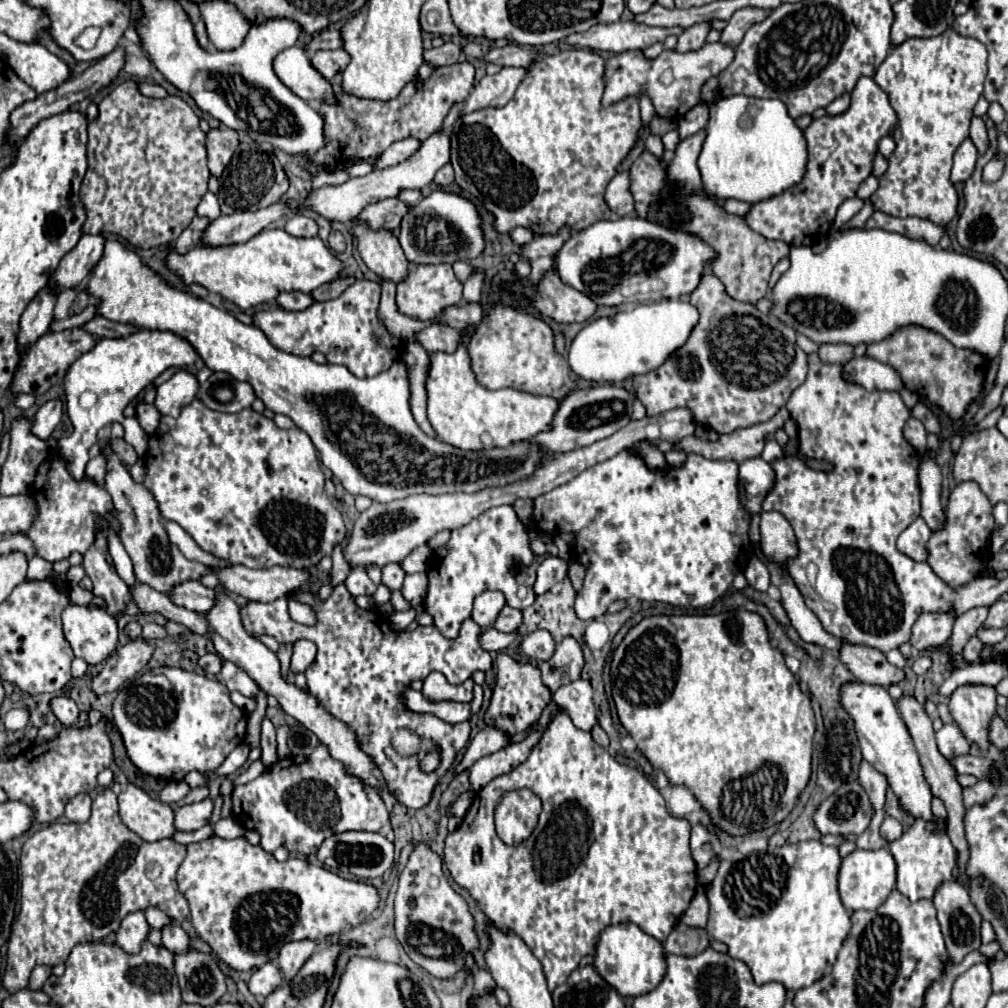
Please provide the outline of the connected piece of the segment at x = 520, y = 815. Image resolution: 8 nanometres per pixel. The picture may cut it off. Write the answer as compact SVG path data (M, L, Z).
M532 790L508 792L496 812L496 832L500 840L508 846L524 842L536 828L540 810L542 802Z

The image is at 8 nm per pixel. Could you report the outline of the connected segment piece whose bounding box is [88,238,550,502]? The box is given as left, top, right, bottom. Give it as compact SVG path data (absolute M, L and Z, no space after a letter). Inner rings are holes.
M114 238L106 240L104 254L92 272L88 292L100 298L100 304L98 304L100 316L114 320L114 322L136 324L148 330L170 330L186 338L196 348L196 352L202 356L204 364L210 370L228 372L236 380L248 382L254 388L256 396L266 404L268 410L292 418L294 424L312 438L312 444L316 446L322 464L328 470L332 470L334 478L340 480L344 490L354 496L362 494L376 502L392 502L410 494L478 492L482 488L498 488L498 486L526 480L536 472L536 468L544 462L544 458L550 458L550 454L546 454L546 450L536 446L532 440L514 442L506 448L466 452L434 438L436 432L426 418L424 376L428 372L428 352L424 352L424 348L420 348L420 344L416 344L414 340L410 340L404 346L404 356L402 356L404 362L396 360L386 372L380 372L374 378L356 378L346 366L316 364L312 358L288 354L288 352L274 348L270 340L264 336L264 332L260 332L256 326L242 324L226 310L220 310L208 304L206 300L196 298L190 292L182 292L182 290L168 286L156 272L152 272L146 264L142 264L138 254L134 254L132 250L128 250L122 242ZM398 430L404 430L404 438L398 434Z

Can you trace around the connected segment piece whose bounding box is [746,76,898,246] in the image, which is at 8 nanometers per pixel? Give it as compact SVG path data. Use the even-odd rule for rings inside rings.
M862 76L856 82L850 96L852 96L852 100L850 100L850 106L846 112L842 112L838 116L826 114L826 116L814 120L804 130L804 136L808 140L808 170L804 174L804 180L798 186L786 190L784 194L752 206L752 210L746 216L746 224L754 232L760 232L768 240L784 240L790 246L814 246L814 242L818 244L820 240L824 240L828 236L828 230L832 226L832 220L836 216L838 206L844 200L854 198L860 182L872 174L872 162L874 162L874 156L878 152L878 140L884 136L892 136L892 132L898 124L898 118L896 118L894 108L890 106L886 92L868 76Z

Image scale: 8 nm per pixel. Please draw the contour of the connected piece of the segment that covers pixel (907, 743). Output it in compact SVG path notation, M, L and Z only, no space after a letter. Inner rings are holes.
M854 680L840 686L840 704L854 720L854 730L864 760L868 760L878 772L882 772L888 778L888 784L900 798L902 808L910 812L914 818L930 820L930 828L934 828L936 822L944 824L944 820L936 818L930 810L930 800L932 800L930 788L922 776L920 760L916 756L916 750L912 748L912 738L908 736L908 728L904 728L904 722L900 720L900 714L896 712L896 704L890 698L888 690L884 686L872 686Z

